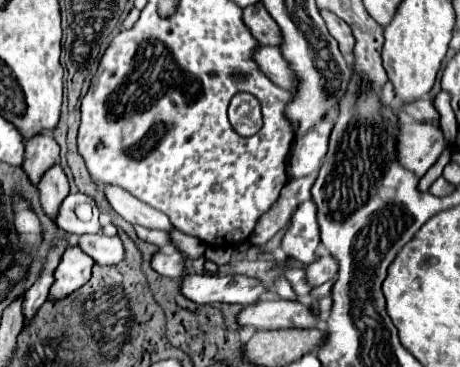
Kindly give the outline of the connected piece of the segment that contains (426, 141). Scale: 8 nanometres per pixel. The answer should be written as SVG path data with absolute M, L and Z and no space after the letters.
M400 123L396 155L404 169L422 177L442 155L444 133L430 123Z

